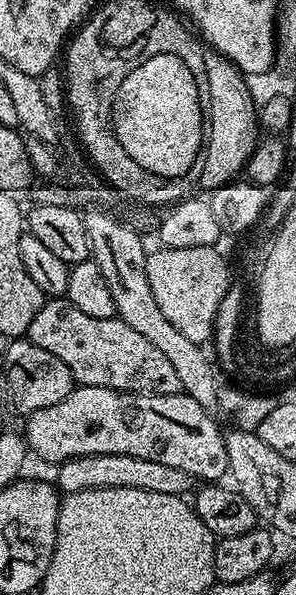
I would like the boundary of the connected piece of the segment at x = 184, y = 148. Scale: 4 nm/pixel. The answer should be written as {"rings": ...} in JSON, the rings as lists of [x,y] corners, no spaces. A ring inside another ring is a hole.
{"rings":[[[155,55],[139,64],[119,84],[112,112],[119,144],[147,172],[167,180],[181,178],[198,165],[203,150],[203,94],[181,59]]]}

